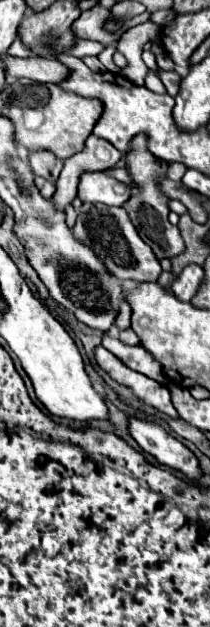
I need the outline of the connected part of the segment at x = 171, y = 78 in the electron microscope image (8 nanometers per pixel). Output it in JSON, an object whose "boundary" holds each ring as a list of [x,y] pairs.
{"boundary":[[[160,72],[160,78],[166,86],[167,93],[175,97],[180,89],[180,76],[176,72]]]}

